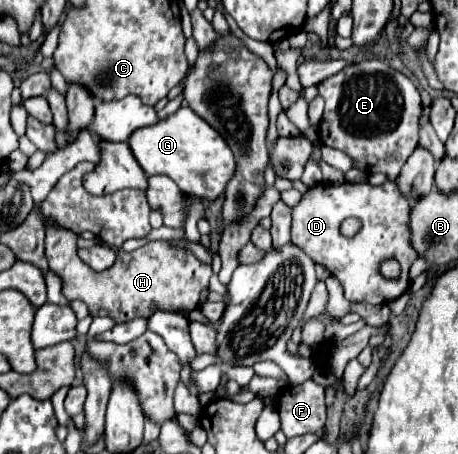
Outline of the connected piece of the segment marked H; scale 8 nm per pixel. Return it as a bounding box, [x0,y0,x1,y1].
[45,222,211,324]

